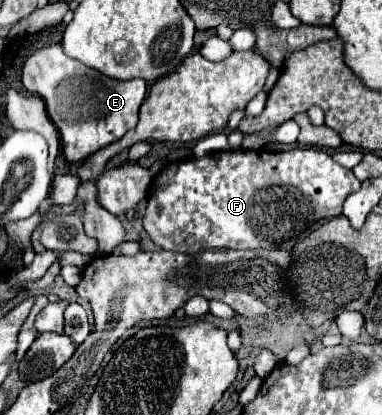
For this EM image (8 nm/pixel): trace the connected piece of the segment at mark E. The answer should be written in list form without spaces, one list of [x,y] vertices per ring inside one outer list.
[[[60,44],[40,48],[24,62],[22,86],[26,92],[44,98],[50,120],[54,122],[54,126],[60,134],[62,154],[66,156],[68,162],[80,162],[80,160],[92,156],[94,152],[98,152],[100,148],[120,140],[128,130],[132,130],[138,124],[138,110],[146,98],[142,94],[142,78],[134,78],[128,82],[106,78],[102,72],[96,72],[96,70],[72,60],[70,56],[66,56]]]

